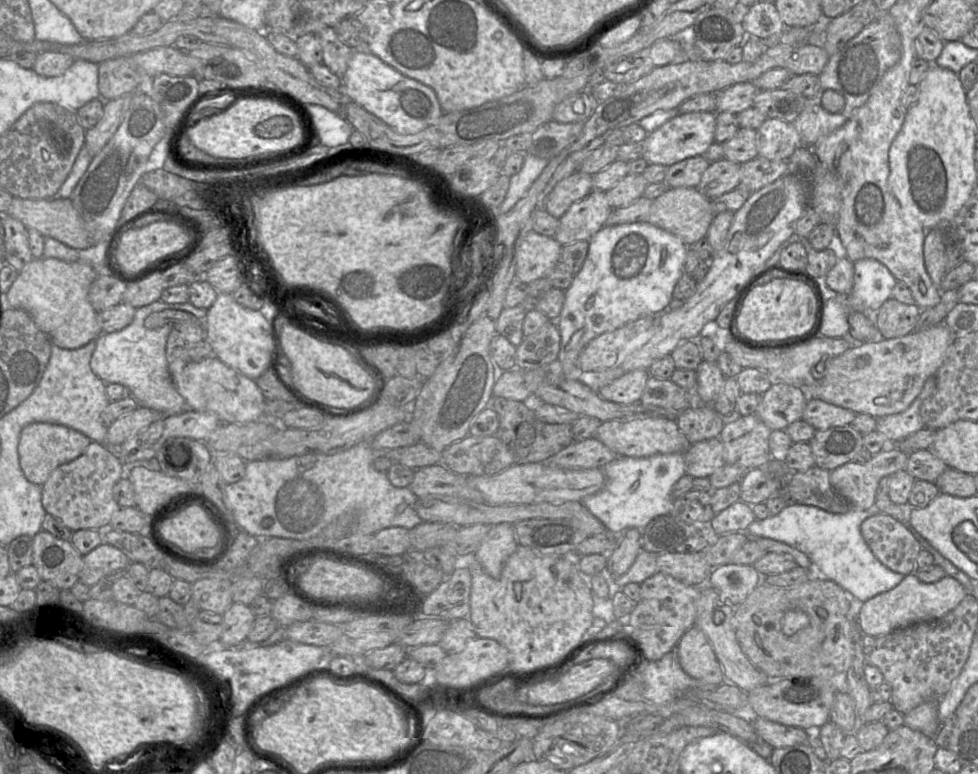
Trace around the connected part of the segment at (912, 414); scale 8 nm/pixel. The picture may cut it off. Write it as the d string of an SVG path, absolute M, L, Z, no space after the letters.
M931 376L926 380L919 395L906 410L876 418L876 430L886 436L888 443L898 443L922 429L924 425L920 416L920 407L923 401L934 393L935 388L936 378Z

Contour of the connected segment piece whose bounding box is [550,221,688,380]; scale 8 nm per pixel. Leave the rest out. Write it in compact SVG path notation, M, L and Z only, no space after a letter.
M646 221L604 226L590 240L587 257L572 284L565 290L565 302L557 320L552 321L560 332L561 345L556 368L570 380L585 374L578 367L578 357L595 337L612 332L641 317L658 316L668 309L674 287L684 273L688 246L674 234Z

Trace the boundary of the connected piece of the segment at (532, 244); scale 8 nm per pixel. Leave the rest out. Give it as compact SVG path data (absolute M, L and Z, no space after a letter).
M534 230L517 242L516 279L528 284L546 275L561 261L562 245Z

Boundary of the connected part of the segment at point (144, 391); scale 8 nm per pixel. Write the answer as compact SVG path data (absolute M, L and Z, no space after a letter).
M160 299L136 308L131 324L117 332L102 333L96 339L96 348L90 360L90 368L105 384L116 383L127 387L139 407L156 410L164 416L174 416L189 409L184 398L173 385L166 359L167 339L175 324L166 324L157 329L147 329L144 326L144 321L150 314L166 309L191 313L201 321L203 326L208 310L197 308L190 302L171 304Z

